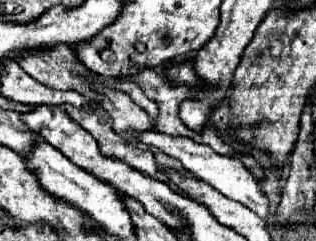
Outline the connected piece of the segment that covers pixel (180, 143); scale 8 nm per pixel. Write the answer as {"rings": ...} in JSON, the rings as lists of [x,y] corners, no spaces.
{"rings":[[[145,130],[145,132],[135,132],[135,138],[141,140],[147,146],[155,146],[159,148],[163,154],[175,158],[181,162],[181,166],[185,170],[189,170],[195,178],[211,184],[215,190],[219,190],[223,196],[241,202],[243,206],[247,206],[249,210],[253,210],[257,216],[267,218],[269,216],[269,200],[267,196],[259,190],[257,180],[253,178],[253,174],[243,166],[243,162],[239,158],[231,158],[231,156],[221,156],[217,152],[213,152],[213,148],[205,146],[205,144],[197,144],[191,138],[183,138],[183,136],[169,136],[169,134],[161,134],[155,130]]]}

